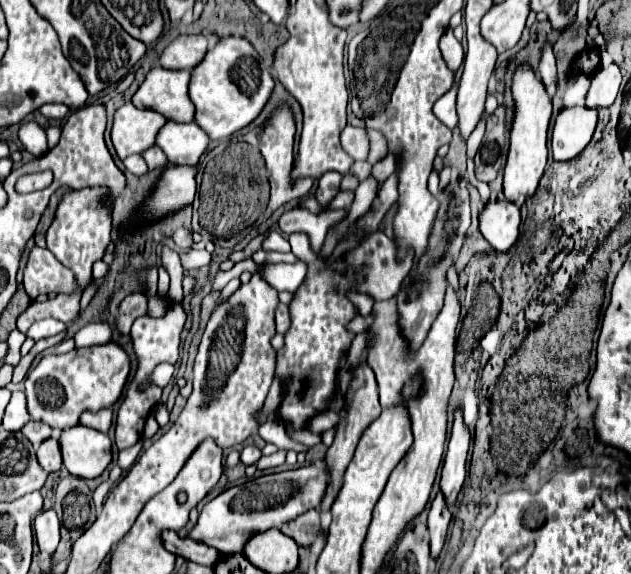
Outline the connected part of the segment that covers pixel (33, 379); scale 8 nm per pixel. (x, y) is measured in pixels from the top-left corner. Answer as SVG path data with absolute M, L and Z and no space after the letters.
M117 342L75 348L67 354L47 354L25 378L27 410L33 420L45 422L53 430L63 432L65 428L77 426L83 412L111 408L121 398L129 372L131 358Z

